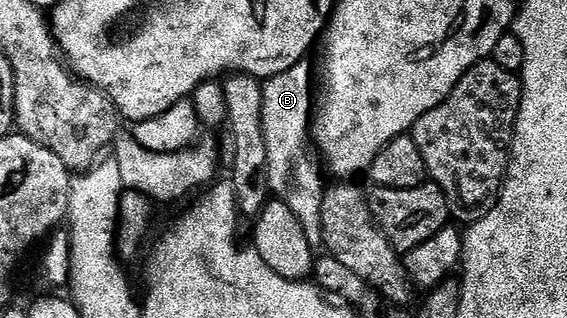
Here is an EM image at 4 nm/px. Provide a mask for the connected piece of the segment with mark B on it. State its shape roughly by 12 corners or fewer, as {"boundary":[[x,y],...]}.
{"boundary":[[307,59],[263,83],[270,188],[313,250],[326,183]]}

